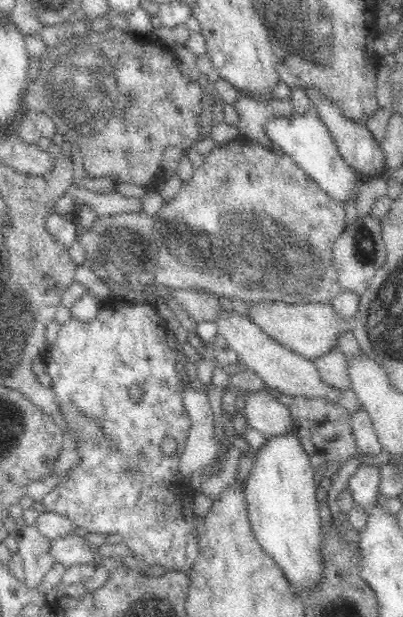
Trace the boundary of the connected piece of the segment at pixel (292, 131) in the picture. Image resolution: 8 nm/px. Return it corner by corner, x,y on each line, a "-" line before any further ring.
313,108
302,113
293,110
289,116
273,116
267,121
265,132
272,144
289,155
294,164
311,176
329,196
345,202
351,192
355,192
355,179
360,176
341,159
328,128

